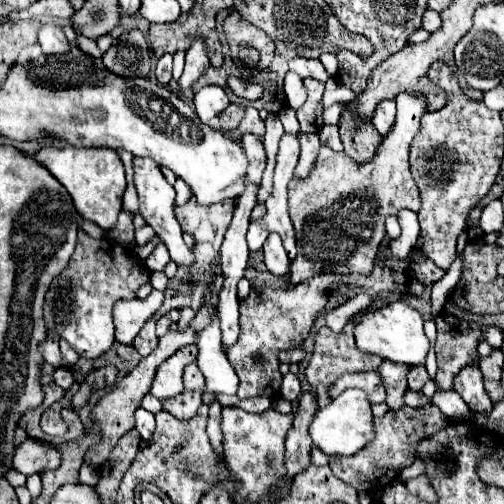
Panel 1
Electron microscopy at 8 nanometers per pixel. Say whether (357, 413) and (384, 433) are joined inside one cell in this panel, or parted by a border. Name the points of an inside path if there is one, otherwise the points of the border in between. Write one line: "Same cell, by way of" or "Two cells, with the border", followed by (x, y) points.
Two cells, with the border (330, 457), (332, 455), (352, 456), (366, 447), (371, 440), (374, 440), (375, 433), (372, 423), (374, 418)

